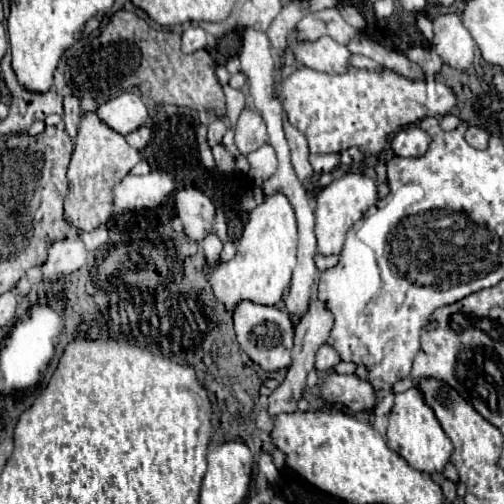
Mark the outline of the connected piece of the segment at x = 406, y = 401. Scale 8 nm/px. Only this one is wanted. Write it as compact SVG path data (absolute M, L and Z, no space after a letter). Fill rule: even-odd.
M417 383L411 389L395 395L395 405L389 413L389 423L387 423L387 443L389 449L397 451L411 467L429 475L441 473L443 467L449 463L453 445L445 435L443 427L439 425L433 409L425 403L423 391L419 389Z

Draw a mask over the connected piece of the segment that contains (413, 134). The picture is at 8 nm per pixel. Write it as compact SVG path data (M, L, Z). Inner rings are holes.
M409 125L405 129L399 129L391 137L391 149L395 155L401 155L401 157L419 157L427 151L429 141L431 139L423 129Z

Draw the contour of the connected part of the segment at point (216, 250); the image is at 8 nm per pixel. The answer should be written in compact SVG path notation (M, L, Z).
M211 233L211 235L205 237L205 241L203 241L201 245L203 245L203 253L205 253L207 263L209 263L213 269L217 269L217 267L221 265L221 249L223 249L223 243L219 241L217 235Z

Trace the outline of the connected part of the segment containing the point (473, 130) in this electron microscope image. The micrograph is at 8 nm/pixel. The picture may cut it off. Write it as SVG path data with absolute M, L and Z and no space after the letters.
M469 127L465 131L465 141L475 149L485 149L487 141L489 141L489 133L481 127Z

